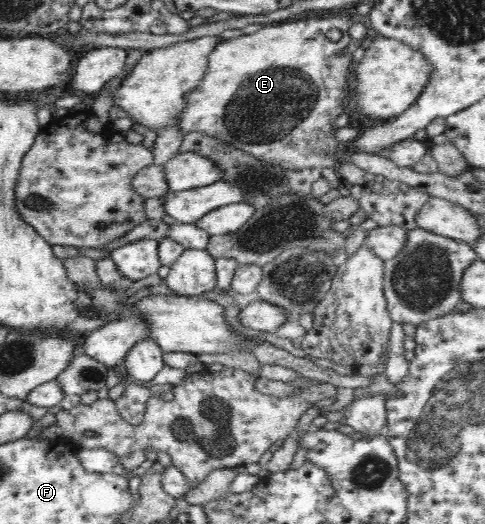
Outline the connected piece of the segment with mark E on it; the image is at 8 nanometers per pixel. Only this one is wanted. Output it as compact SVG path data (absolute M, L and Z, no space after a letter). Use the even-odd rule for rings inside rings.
M330 16L328 18L303 18L294 22L274 23L262 26L258 32L252 33L252 35L242 35L235 39L222 40L220 39L218 45L216 45L215 51L212 51L210 59L208 59L208 69L206 69L206 75L204 79L200 81L200 85L196 86L196 91L188 93L186 95L186 107L184 111L180 113L180 119L177 123L179 131L182 135L186 133L192 133L192 131L200 131L206 135L211 135L228 145L232 145L249 153L265 163L272 163L275 166L284 167L287 169L302 170L306 168L333 168L338 171L341 163L331 155L336 151L338 147L338 141L334 138L334 134L330 134L331 130L337 128L332 124L333 120L345 113L346 104L349 102L348 98L348 77L350 77L349 67L353 62L353 54L348 53L347 46L353 42L348 30L354 24L350 16ZM338 29L342 32L342 39L337 43L328 43L326 38L326 32Z

